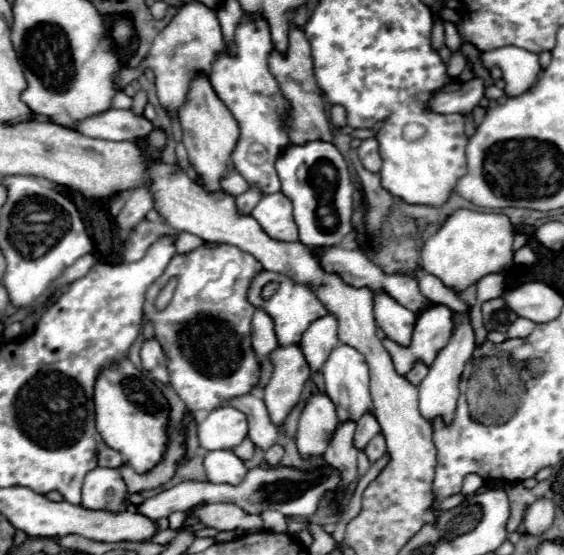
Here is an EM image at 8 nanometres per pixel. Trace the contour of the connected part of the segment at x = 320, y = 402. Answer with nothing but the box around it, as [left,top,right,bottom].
[296,394,336,456]

